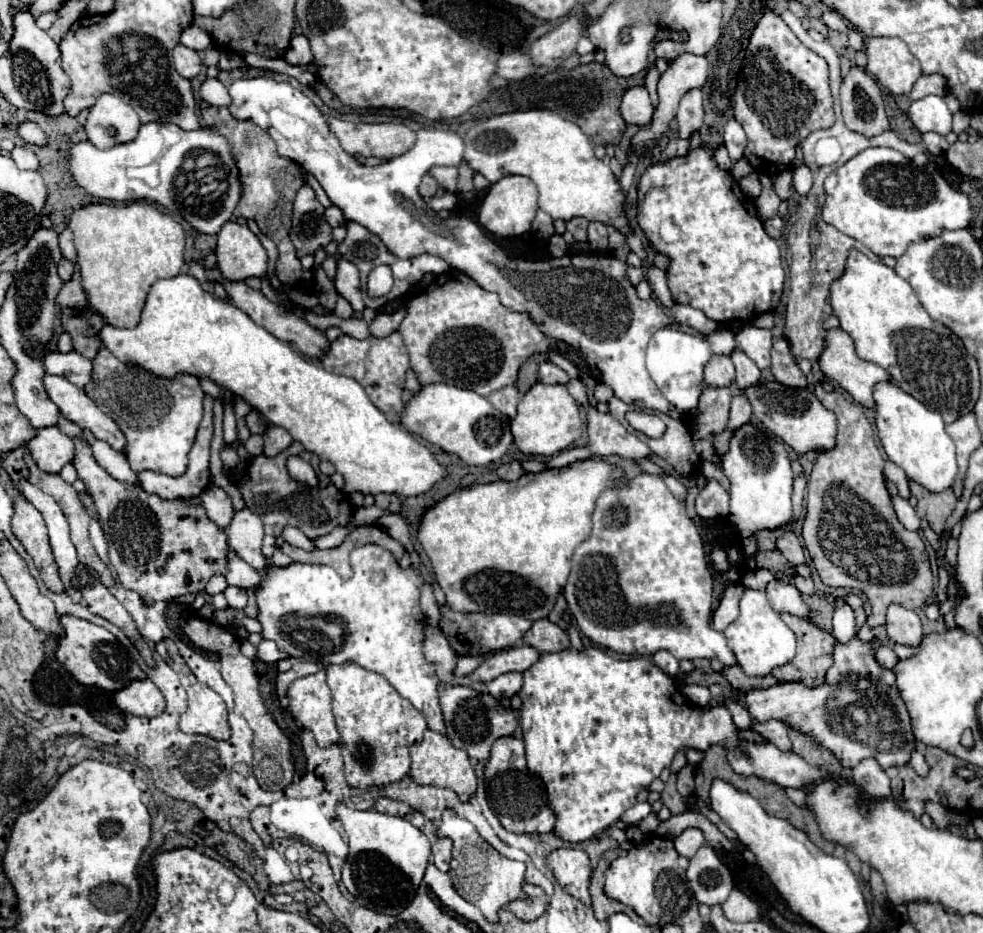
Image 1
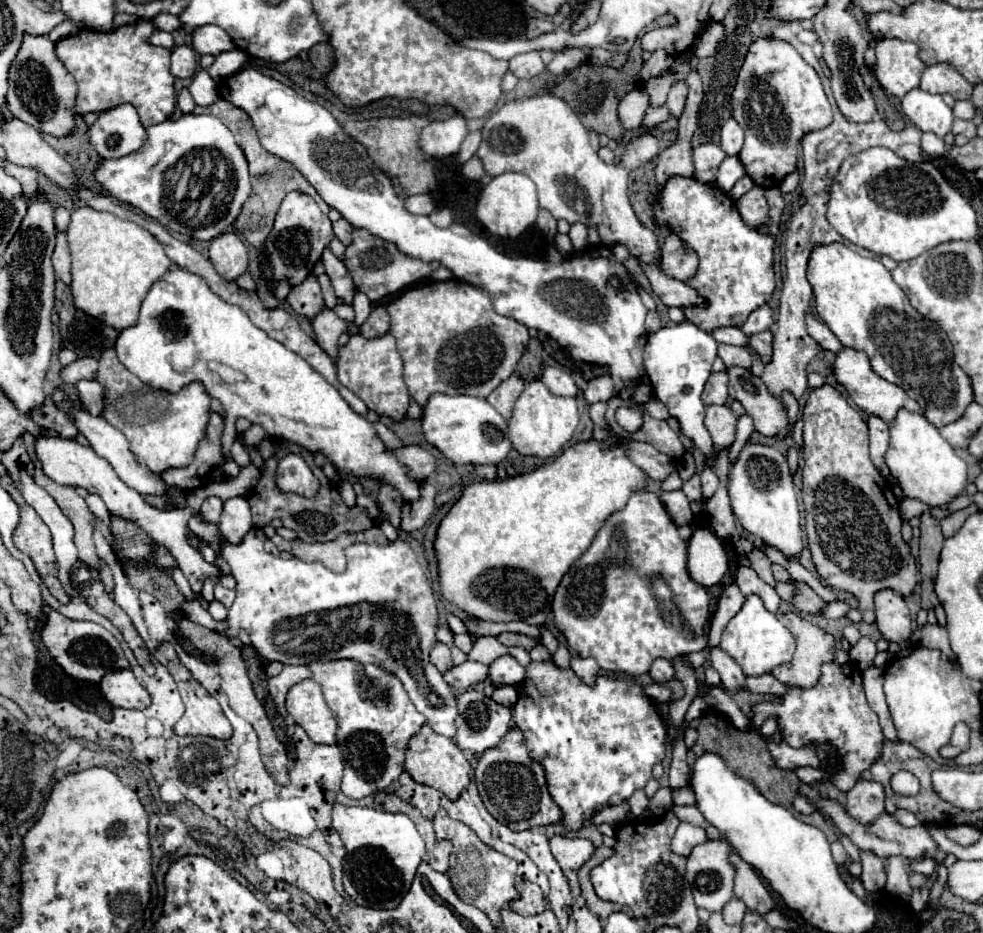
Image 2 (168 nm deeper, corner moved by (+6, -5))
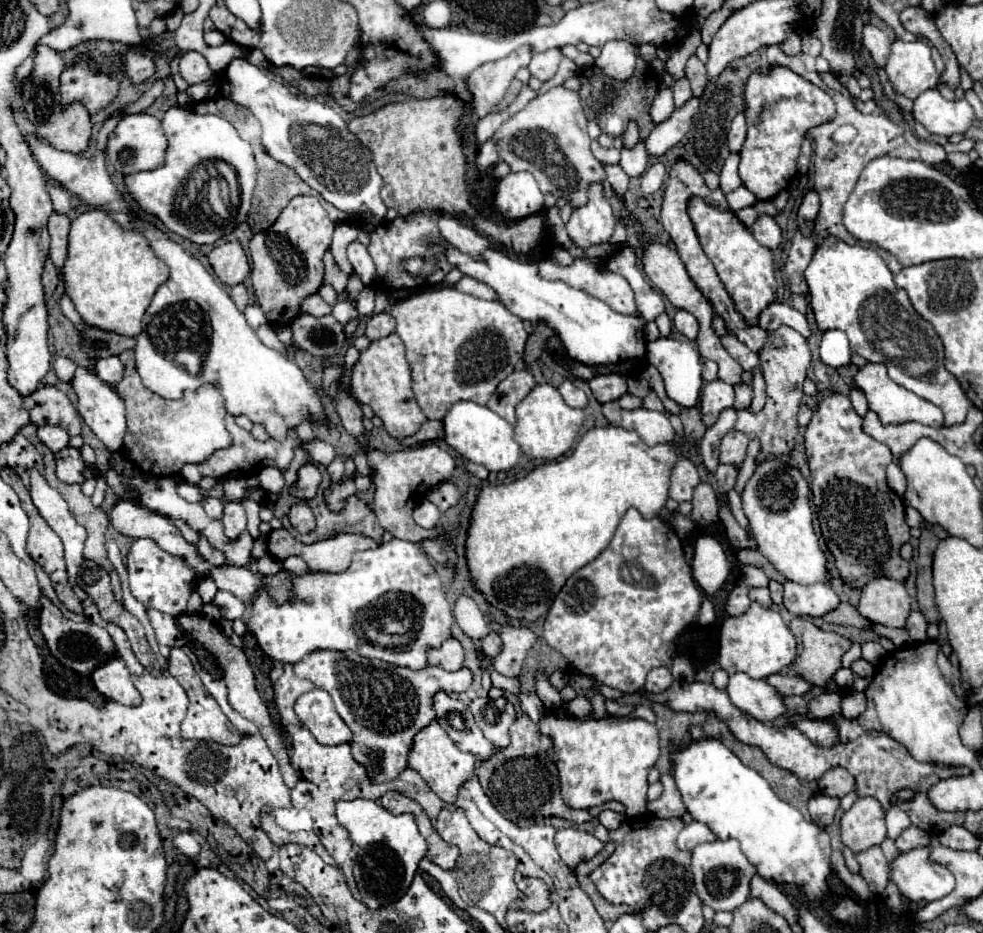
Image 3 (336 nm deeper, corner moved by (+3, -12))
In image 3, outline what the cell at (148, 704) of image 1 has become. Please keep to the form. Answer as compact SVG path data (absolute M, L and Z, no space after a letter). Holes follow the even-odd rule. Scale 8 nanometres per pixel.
M111 656L111 660L105 660L99 668L95 668L95 672L91 672L91 680L109 700L121 702L125 706L137 706L141 702L141 696L133 686L121 656Z

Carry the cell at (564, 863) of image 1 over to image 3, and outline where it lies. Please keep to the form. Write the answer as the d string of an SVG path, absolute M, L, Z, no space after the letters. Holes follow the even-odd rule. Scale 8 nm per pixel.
M579 828L557 830L555 844L557 844L559 856L569 868L575 868L579 862L593 858L603 848L601 840L597 840L593 834Z

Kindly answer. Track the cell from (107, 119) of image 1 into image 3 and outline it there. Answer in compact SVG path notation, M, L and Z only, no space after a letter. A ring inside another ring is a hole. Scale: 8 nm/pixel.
M145 112L139 114L127 114L115 128L115 132L109 136L107 144L107 156L109 162L115 166L117 172L129 176L143 170L155 170L163 164L167 150L167 138L161 128L161 122L155 116L149 116Z

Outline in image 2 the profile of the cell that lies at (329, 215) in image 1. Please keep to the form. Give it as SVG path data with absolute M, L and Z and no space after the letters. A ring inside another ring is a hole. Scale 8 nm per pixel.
M346 219L334 221L334 235L336 235L344 245L350 245L350 241L352 241L352 225L350 225Z

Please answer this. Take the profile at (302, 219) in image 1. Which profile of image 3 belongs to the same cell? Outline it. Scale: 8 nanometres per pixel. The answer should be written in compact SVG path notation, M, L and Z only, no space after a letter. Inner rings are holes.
M297 196L283 208L281 216L273 222L271 228L253 234L253 238L249 240L251 260L255 262L251 270L255 304L265 312L273 328L287 328L299 316L299 308L303 300L309 298L311 294L317 294L317 290L323 286L323 254L331 246L333 228L335 224L329 220L327 212L323 210L321 202L315 196Z

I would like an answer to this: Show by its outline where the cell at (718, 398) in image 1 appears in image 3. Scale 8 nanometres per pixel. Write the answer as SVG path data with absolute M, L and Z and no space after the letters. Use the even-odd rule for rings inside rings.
M731 430L721 440L721 446L719 446L719 462L721 464L733 464L733 466L739 468L745 462L747 446L749 446L749 436L743 434L743 432Z

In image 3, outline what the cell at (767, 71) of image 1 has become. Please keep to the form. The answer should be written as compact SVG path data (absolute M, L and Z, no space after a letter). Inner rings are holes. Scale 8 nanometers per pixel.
M773 68L765 74L751 74L745 86L747 140L741 148L739 178L757 200L771 200L785 190L797 172L801 142L813 126L835 118L835 104L827 92L803 80L789 68Z

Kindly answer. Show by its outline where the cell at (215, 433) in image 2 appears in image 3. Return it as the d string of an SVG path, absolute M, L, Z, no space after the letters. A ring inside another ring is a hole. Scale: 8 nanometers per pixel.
M231 414L225 418L225 422L227 422L227 430L229 430L231 436L233 436L233 444L231 444L229 448L225 448L225 450L217 450L207 462L197 464L195 468L181 468L181 476L183 476L189 484L197 484L203 476L225 478L227 474L241 474L241 472L247 472L247 476L251 476L251 474L257 474L257 472L259 472L261 468L265 468L265 466L275 466L275 468L279 468L279 470L287 470L289 464L291 464L291 460L293 460L295 448L301 446L301 440L299 440L299 436L295 434L295 430L287 432L285 440L269 438L269 440L265 440L265 442L257 442L257 440L251 436L251 432L247 432L247 430L243 430L243 428L239 428L239 426L235 424L235 420L233 420Z

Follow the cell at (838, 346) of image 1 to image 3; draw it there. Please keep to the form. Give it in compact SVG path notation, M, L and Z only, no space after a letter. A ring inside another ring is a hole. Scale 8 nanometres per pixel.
M867 364L863 368L859 368L857 376L855 376L855 384L865 392L869 408L873 412L877 412L881 424L903 424L903 422L919 422L925 426L943 426L943 412L939 406L931 404L929 400L923 400L921 396L913 394L911 390L895 384L889 376L887 376L887 368L885 364Z

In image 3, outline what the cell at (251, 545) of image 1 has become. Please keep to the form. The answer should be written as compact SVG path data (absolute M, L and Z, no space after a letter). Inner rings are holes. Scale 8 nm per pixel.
M227 502L221 522L223 522L223 528L225 528L225 536L227 538L237 538L247 526L245 508L239 502Z

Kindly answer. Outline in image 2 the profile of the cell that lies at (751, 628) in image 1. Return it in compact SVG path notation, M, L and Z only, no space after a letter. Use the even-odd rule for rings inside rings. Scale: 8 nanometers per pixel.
M748 595L742 609L730 619L728 627L722 633L720 649L724 649L746 675L764 675L774 667L784 665L794 655L794 637L792 633L778 621L778 617L762 605L758 595Z

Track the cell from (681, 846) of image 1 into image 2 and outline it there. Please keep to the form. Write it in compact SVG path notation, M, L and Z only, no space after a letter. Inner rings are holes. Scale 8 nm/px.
M680 823L678 829L676 829L676 835L672 839L672 853L676 855L682 855L682 857L688 857L690 851L704 843L708 837L706 837L706 831L700 829L700 827L694 827L690 823Z

